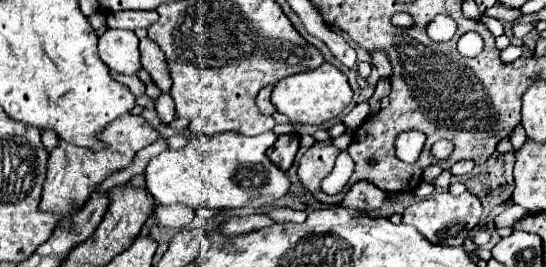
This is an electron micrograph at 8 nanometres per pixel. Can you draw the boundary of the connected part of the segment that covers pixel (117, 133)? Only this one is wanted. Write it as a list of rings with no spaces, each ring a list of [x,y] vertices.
[[[123,113],[123,117],[107,123],[99,137],[105,143],[103,151],[87,151],[87,147],[75,147],[73,143],[63,143],[63,139],[59,139],[59,145],[49,155],[47,179],[43,185],[43,199],[39,209],[59,213],[63,219],[69,217],[73,211],[79,211],[89,199],[89,195],[95,191],[95,185],[107,179],[117,169],[125,169],[139,149],[159,139],[159,131],[149,125],[143,115]]]

